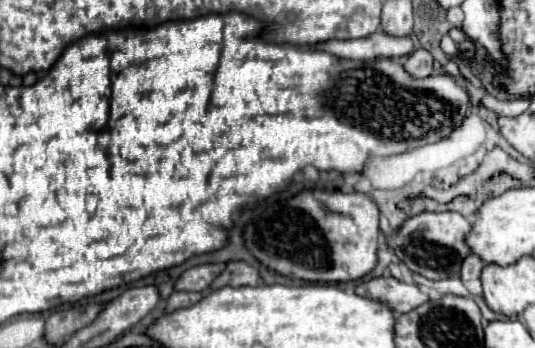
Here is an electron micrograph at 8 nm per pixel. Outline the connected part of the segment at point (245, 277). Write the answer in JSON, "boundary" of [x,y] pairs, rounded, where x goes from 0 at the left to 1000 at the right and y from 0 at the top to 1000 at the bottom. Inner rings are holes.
{"boundary":[[[430,750],[422,779],[407,802],[400,802],[400,813],[393,819],[393,836],[422,825],[430,813],[434,813],[434,825],[445,825],[445,819],[482,819],[490,807],[486,807],[482,779],[471,761],[464,761],[460,750]]]}

